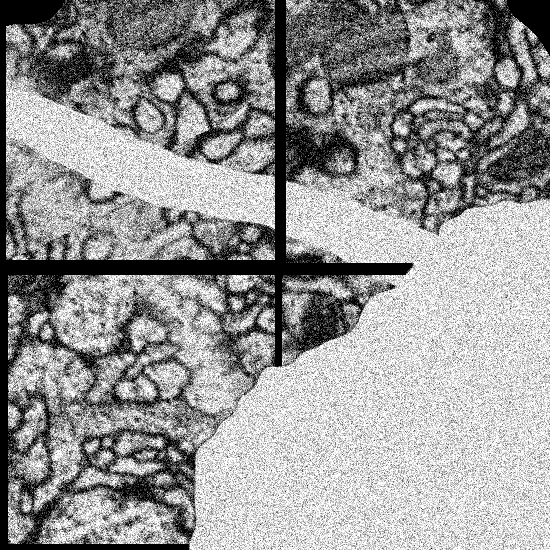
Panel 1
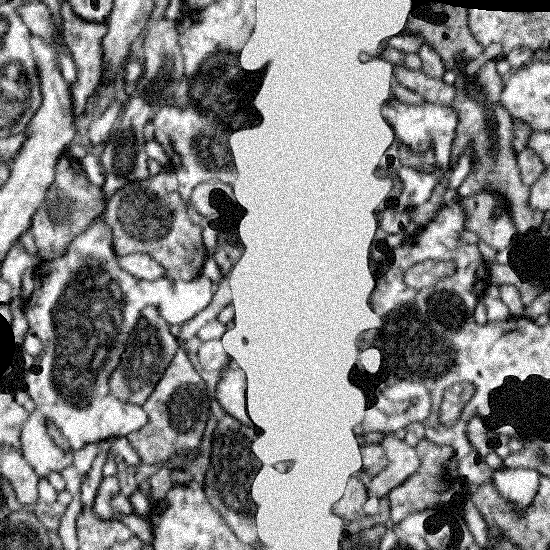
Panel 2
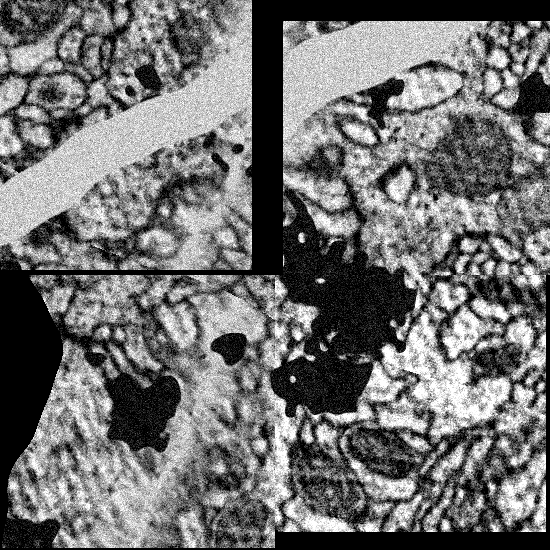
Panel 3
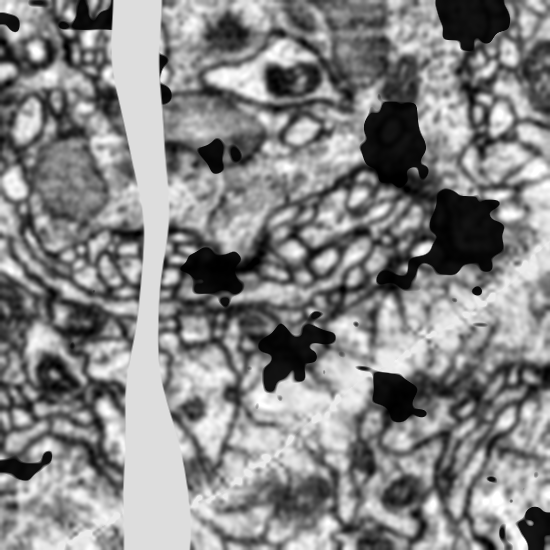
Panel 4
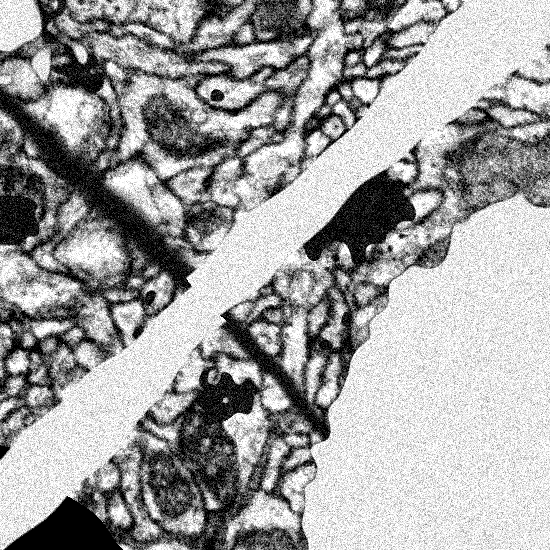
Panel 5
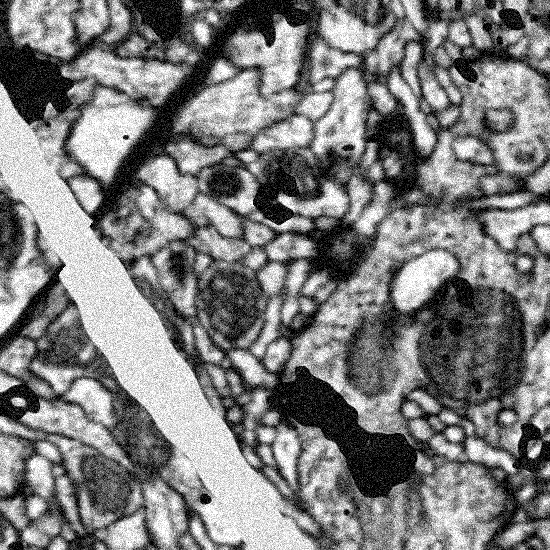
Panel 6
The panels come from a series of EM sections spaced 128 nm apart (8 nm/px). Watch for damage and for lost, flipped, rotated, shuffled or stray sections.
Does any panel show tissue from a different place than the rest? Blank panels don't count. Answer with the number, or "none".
2

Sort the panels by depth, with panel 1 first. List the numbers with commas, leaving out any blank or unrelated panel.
1, 3, 4, 5, 6

